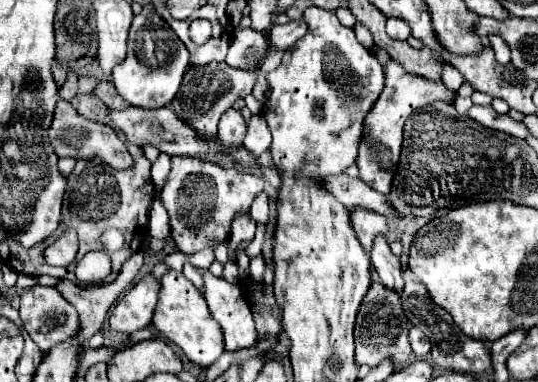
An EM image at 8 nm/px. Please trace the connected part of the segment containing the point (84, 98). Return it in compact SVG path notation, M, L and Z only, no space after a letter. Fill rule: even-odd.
M87 93L87 95L75 95L71 99L71 105L85 119L91 119L91 121L97 121L97 123L109 123L109 119L105 115L107 107L95 95L91 95L91 93Z

